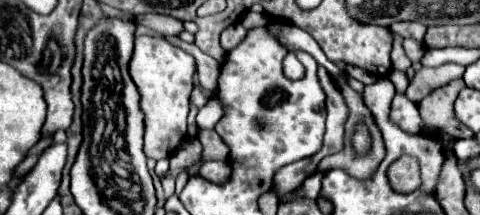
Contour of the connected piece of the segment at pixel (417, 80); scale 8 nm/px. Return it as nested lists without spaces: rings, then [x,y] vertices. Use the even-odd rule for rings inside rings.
[[[444,64],[440,68],[420,68],[412,78],[406,96],[418,104],[430,90],[444,86],[456,78],[462,78],[462,74],[464,74],[464,66],[460,64]]]

